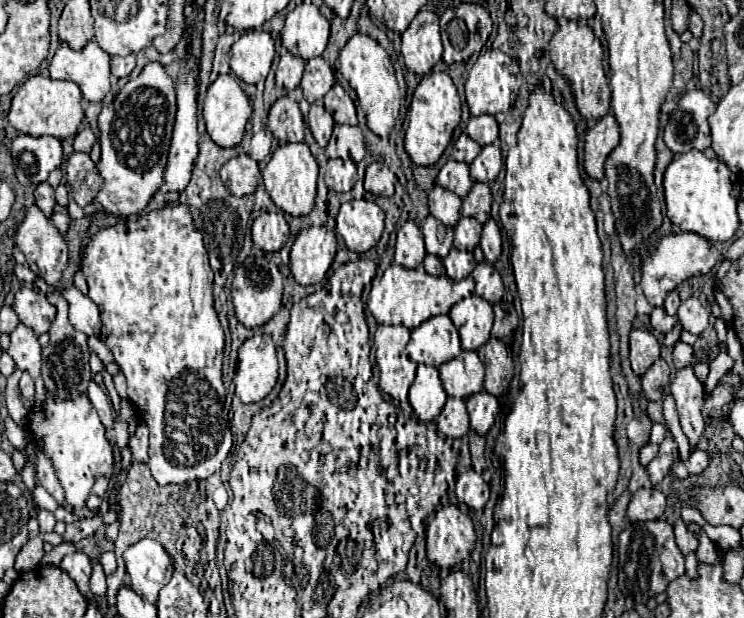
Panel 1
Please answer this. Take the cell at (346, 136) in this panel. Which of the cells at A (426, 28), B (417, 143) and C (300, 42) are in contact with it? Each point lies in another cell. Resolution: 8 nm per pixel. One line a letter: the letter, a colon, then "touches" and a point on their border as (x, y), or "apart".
A: apart
B: apart
C: apart

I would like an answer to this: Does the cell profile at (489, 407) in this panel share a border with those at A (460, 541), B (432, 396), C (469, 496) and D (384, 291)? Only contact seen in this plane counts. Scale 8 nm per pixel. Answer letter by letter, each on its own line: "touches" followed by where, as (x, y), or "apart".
A: apart
B: apart
C: apart
D: apart

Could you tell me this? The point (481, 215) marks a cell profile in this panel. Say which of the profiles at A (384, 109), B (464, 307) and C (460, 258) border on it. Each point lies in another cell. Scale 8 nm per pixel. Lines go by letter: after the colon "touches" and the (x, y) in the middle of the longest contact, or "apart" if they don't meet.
A: apart
B: apart
C: apart

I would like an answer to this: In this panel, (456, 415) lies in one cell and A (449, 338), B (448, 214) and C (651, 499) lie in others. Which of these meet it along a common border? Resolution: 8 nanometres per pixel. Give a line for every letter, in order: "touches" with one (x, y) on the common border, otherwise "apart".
A: apart
B: apart
C: apart

